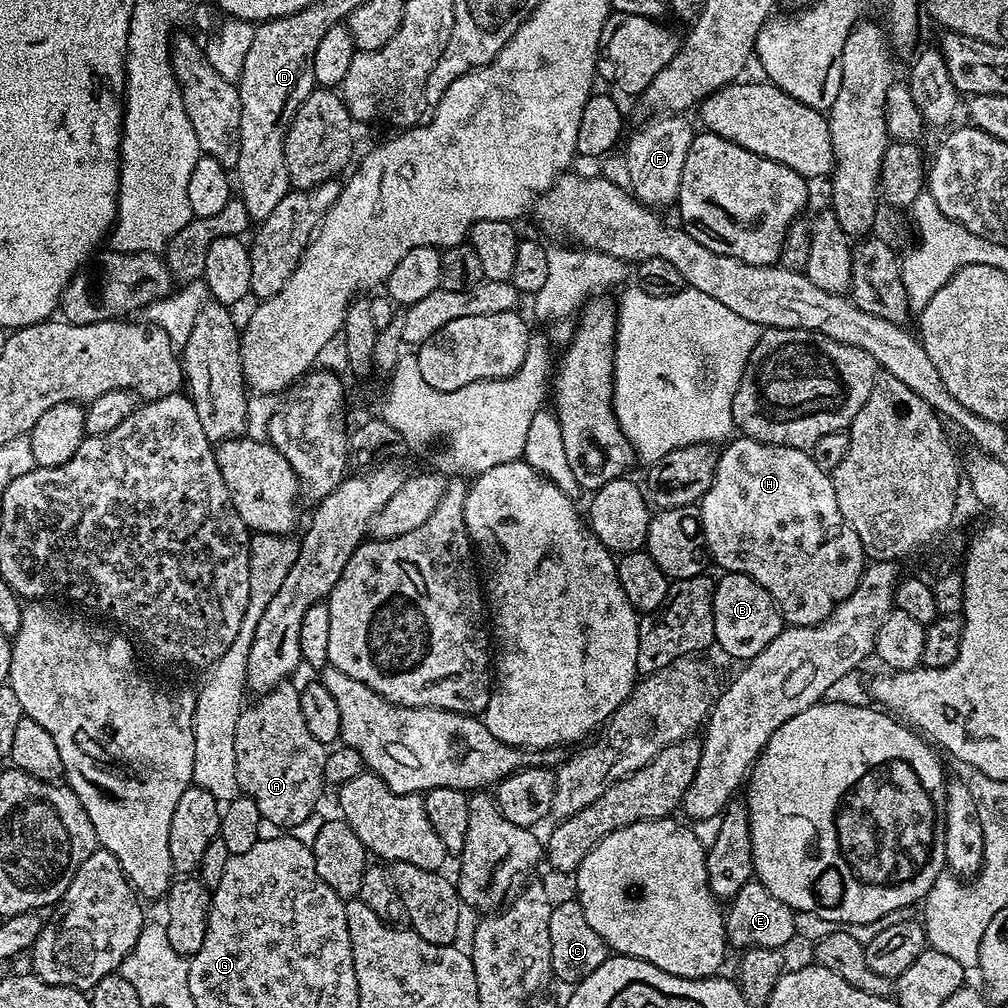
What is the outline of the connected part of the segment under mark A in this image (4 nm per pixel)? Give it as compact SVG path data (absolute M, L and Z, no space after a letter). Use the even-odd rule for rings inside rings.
M285 682L259 697L257 704L250 703L243 709L234 735L234 755L237 763L237 786L243 795L250 797L258 806L260 818L270 819L281 830L293 830L317 811L320 791L326 788L324 771L329 749L314 734L310 734L302 714L300 688Z

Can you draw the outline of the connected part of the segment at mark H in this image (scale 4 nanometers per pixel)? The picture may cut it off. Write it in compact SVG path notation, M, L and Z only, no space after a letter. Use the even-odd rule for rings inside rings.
M747 438L739 439L733 439L731 442L723 445L723 448L725 447L724 452L722 448L722 451L716 457L713 484L698 501L698 509L700 508L698 519L700 532L702 537L704 536L704 544L708 547L708 552L712 555L713 562L720 567L720 570L746 574L750 578L754 578L754 582L758 582L758 586L766 589L770 594L770 598L775 602L776 607L779 608L780 615L784 617L789 625L810 626L811 624L821 624L827 616L832 615L833 610L843 600L850 598L850 594L854 594L854 590L858 586L858 582L862 578L866 567L866 557L862 542L858 538L858 534L854 534L854 530L848 525L846 518L842 518L842 510L838 510L838 498L832 485L831 475L818 470L818 462L814 462L812 455L805 449L791 448L781 444L763 444L757 440L749 440Z

